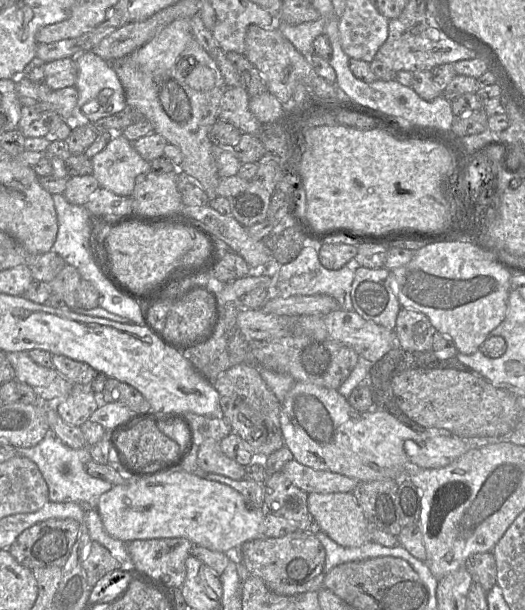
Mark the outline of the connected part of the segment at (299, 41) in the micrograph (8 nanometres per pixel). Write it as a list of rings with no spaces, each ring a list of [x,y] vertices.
[[[319,17],[317,20],[291,25],[281,20],[275,21],[275,26],[287,38],[294,47],[303,55],[310,55],[313,52],[312,44],[314,39],[324,34],[324,27],[327,19]]]

